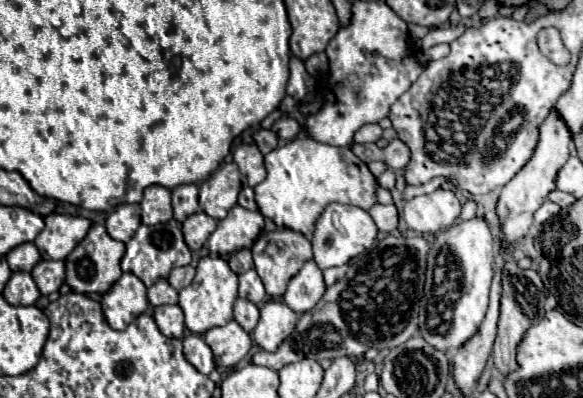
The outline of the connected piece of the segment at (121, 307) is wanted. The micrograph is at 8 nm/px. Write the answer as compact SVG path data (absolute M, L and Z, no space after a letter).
M125 272L109 292L103 294L101 308L105 322L113 330L123 330L131 324L139 314L147 310L147 288L145 284L131 272Z

